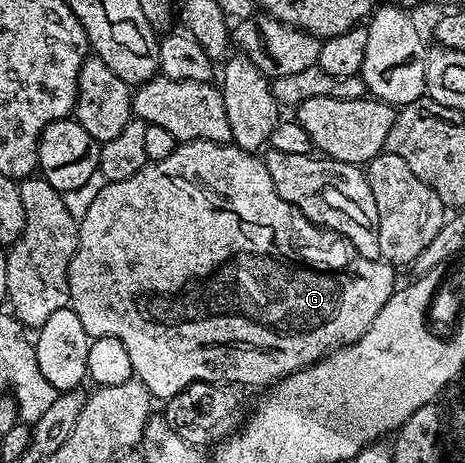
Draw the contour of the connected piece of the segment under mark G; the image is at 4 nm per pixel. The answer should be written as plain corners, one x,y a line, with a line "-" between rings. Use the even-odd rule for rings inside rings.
187,140
179,143
178,149
172,154
168,154
168,158
148,162
132,178
128,178
124,182
116,182
115,184
107,182
104,186
104,190
100,190
100,194
96,194
96,198
92,198
92,202
81,213
80,223
78,225
78,249
74,251
74,256
70,260
70,269
68,270
68,290
70,291
70,303
68,307
75,312
76,317
80,318
81,325
84,326
84,330
87,331
87,334
91,338
96,336
111,336
112,338
120,338
120,342
124,342
124,350
128,350
128,358
132,362
134,376
140,383
143,383
144,386
147,387
154,398
162,402
172,399
176,394
180,394
189,384
197,380
220,385
232,384
235,386
247,386
246,384
262,384
261,386
269,386
273,384
274,381
281,380
283,376
287,376
301,368
307,368
309,364
314,364
317,360
322,359
322,357
330,355
335,348
340,348
344,344
353,344
355,340
359,340
359,338
366,333
368,326
372,326
376,314
380,314
384,302
388,302
388,298
396,290
396,284
394,284
394,272
396,272
396,268
395,265
387,264
385,260
379,258
376,260
362,259
360,266
356,266
353,271
348,272
328,274
320,270
312,270
308,266
296,262
296,258
293,257
291,241
277,231
274,233
272,230
273,227
271,227
269,223
256,224
256,222
248,222
248,220
244,218
246,212
238,214
238,212
234,212
234,210
230,208
230,206
282,206
282,201
280,194
276,194
276,186
272,186
272,174
268,174
265,159
259,158
251,152
246,152
242,148
237,148
232,142
229,144
217,144
216,142
208,142
207,140
-
202,174
210,174
210,176
212,176
210,180
206,180
208,186
214,186
214,190
216,190
218,194
228,196
228,198
226,198
228,208
224,208
224,206
204,206
204,210
198,212
198,202
196,202
196,212
190,210
190,176
202,176

